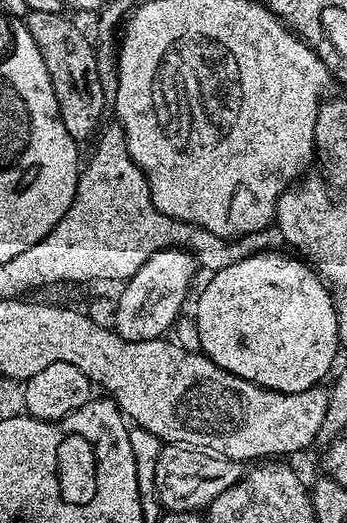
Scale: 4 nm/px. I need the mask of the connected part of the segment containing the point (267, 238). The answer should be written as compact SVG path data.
M117 125L106 127L102 128L98 136L99 144L96 145L91 160L88 163L86 160L85 166L80 170L79 184L75 190L75 207L83 207L83 231L91 238L91 259L100 267L101 278L114 280L115 271L145 265L145 261L153 257L153 253L168 249L189 252L202 270L204 267L207 273L214 273L260 249L275 249L280 246L279 232L275 229L264 229L232 241L158 211L151 204L151 190L145 173L131 161L127 147L123 144L123 130Z

